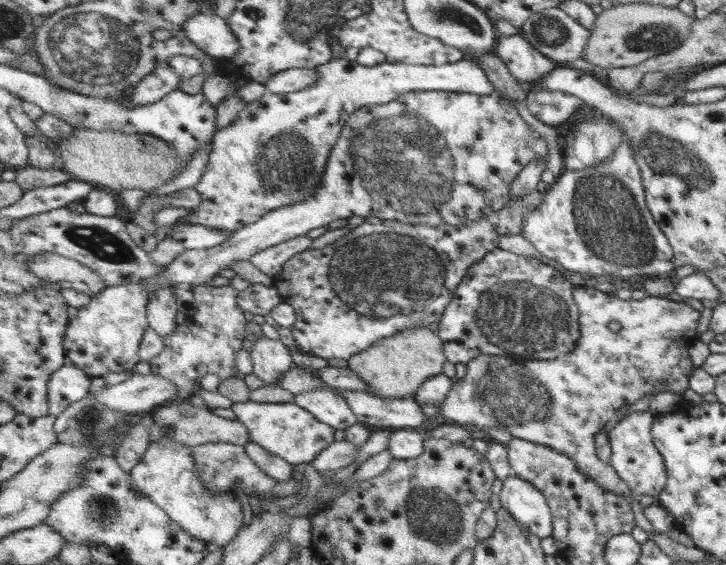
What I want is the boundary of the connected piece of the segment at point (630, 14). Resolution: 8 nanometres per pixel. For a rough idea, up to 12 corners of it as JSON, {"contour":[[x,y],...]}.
{"contour":[[620,4],[596,16],[585,60],[605,70],[672,51],[695,18]]}

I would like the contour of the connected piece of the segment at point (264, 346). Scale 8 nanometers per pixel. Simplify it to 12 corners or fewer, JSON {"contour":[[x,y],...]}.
{"contour":[[281,339],[254,342],[255,374],[276,385],[298,366]]}

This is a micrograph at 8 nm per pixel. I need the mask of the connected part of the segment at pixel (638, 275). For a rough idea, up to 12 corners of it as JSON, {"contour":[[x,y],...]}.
{"contour":[[631,142],[567,170],[525,216],[587,278],[667,277]]}

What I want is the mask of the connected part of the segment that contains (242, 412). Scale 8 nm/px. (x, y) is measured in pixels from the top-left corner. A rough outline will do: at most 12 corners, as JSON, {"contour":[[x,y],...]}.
{"contour":[[235,402],[251,440],[314,463],[336,429],[298,403]]}

